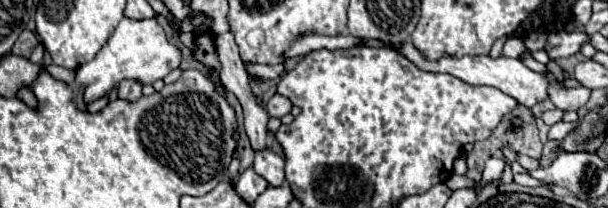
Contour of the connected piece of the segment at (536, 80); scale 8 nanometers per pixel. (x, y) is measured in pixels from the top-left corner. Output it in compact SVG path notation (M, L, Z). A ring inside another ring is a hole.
M399 43L399 53L403 57L407 57L411 63L415 63L419 69L423 71L435 71L435 73L449 73L469 85L491 85L501 89L503 93L515 97L521 105L525 107L533 107L535 103L547 99L547 81L541 73L531 71L529 67L525 67L519 59L509 59L509 57L499 57L499 59L491 59L491 57L441 57L437 61L429 61L427 57L421 57L421 53L417 53L417 49L413 49L413 43Z

